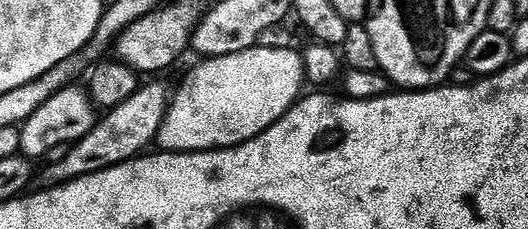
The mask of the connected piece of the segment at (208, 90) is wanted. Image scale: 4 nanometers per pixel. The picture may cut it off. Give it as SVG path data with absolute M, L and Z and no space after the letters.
M255 46L227 56L203 59L186 76L186 81L173 93L170 109L158 132L157 147L163 152L216 152L235 148L264 134L278 120L283 120L303 95L302 84L307 83L302 52L290 48L262 48Z

